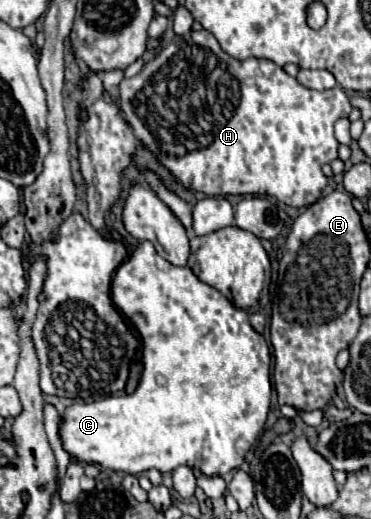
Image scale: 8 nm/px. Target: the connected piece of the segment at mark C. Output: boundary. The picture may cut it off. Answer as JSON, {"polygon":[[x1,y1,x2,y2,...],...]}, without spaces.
{"polygon":[[142,241,116,269,112,301,142,337,142,379,132,394,110,395,102,401,78,399,70,405,60,425,64,449,72,459,130,475,144,473,152,467,166,473,178,465,186,465,208,477,238,469,264,429,272,397,270,351,264,337,250,327,248,313,200,281,188,267,170,265,156,253,150,241]]}

